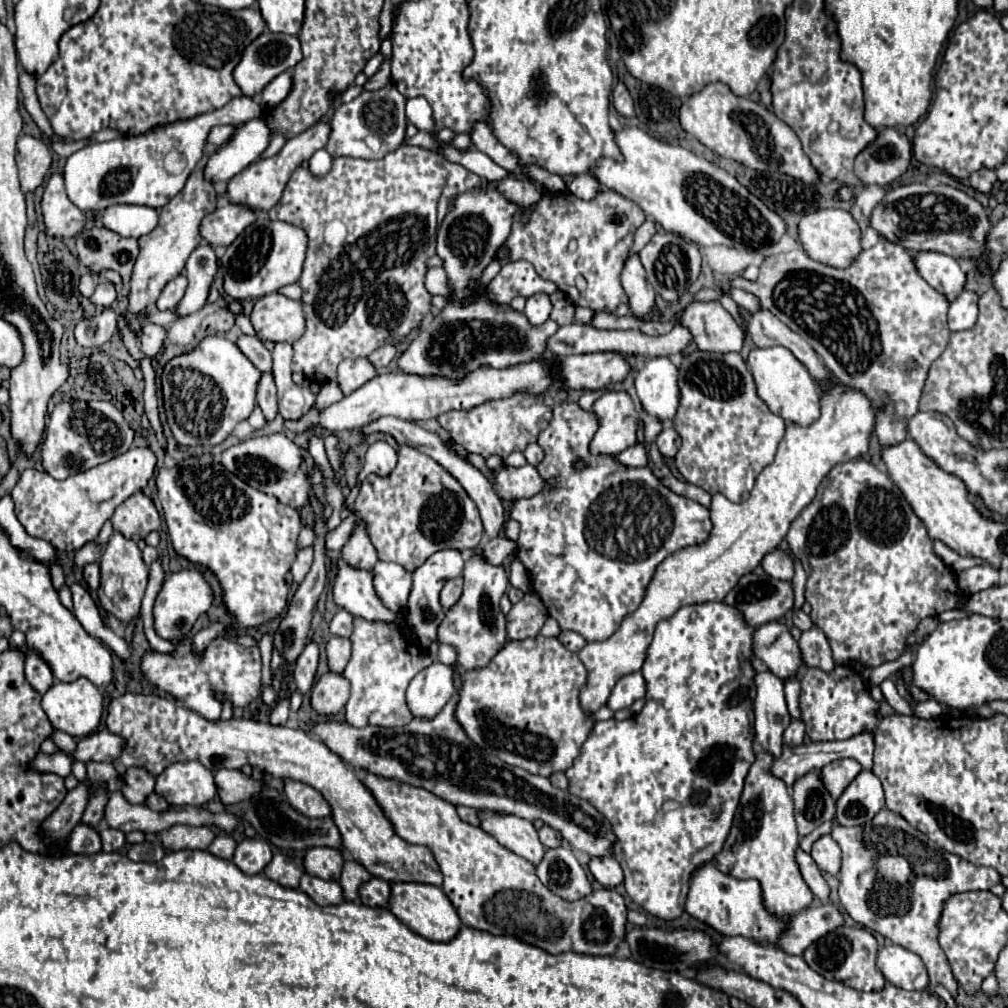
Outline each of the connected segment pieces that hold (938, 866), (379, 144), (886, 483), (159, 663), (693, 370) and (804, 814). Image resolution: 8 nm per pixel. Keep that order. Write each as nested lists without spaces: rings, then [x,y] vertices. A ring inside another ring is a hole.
[[[882,809],[866,825],[836,827],[832,837],[842,849],[838,895],[850,917],[884,935],[892,943],[914,951],[926,965],[930,983],[944,985],[952,995],[956,995],[958,983],[938,945],[938,919],[942,905],[954,893],[990,889],[1000,883],[1002,877],[998,871],[992,867],[976,867],[966,859],[940,849],[918,829],[910,827],[906,819],[888,809]]]
[[[390,83],[378,91],[362,91],[354,101],[342,103],[332,117],[332,133],[326,151],[332,157],[362,157],[362,159],[382,159],[386,153],[398,149],[406,139],[406,99]]]
[[[864,459],[840,463],[826,475],[816,499],[792,523],[786,539],[808,575],[806,601],[812,605],[810,619],[828,637],[836,665],[860,661],[862,665],[878,667],[894,661],[902,655],[908,633],[924,617],[936,617],[942,611],[958,607],[960,589],[954,573],[934,553],[924,523],[916,517],[888,473]]]
[[[216,637],[214,641],[210,641],[210,645],[202,653],[194,653],[192,639],[174,643],[172,653],[158,653],[150,649],[144,653],[140,669],[144,677],[160,691],[166,691],[188,709],[204,715],[210,721],[220,719],[222,699],[218,697],[218,693],[222,693],[224,699],[228,699],[234,707],[246,707],[262,695],[260,651],[256,647],[242,647],[224,637]]]
[[[686,353],[678,365],[678,387],[680,401],[672,425],[682,439],[682,445],[674,457],[676,469],[688,483],[702,487],[710,495],[722,493],[734,503],[746,501],[754,487],[754,479],[766,465],[774,461],[776,447],[786,429],[784,419],[780,415],[774,415],[758,397],[752,373],[748,371],[740,353]]]
[[[810,771],[792,785],[794,817],[800,837],[812,833],[824,821],[834,819],[834,799],[826,791],[820,771]]]

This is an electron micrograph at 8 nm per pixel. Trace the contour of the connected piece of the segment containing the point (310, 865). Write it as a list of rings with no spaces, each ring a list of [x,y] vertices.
[[[314,847],[304,855],[304,871],[320,879],[340,879],[344,867],[342,853],[332,847]]]

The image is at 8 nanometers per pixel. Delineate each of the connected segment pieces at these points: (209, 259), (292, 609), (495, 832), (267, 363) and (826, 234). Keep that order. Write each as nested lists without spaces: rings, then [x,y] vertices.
[[[208,243],[198,245],[192,253],[190,259],[186,261],[186,277],[188,277],[188,289],[182,301],[178,303],[176,311],[186,317],[196,313],[208,297],[208,289],[212,285],[212,279],[218,269],[218,259],[214,255],[214,249]]]
[[[318,519],[316,523],[316,543],[314,543],[314,565],[310,569],[310,573],[306,575],[306,579],[300,583],[298,591],[292,595],[292,599],[288,601],[288,609],[286,609],[286,615],[280,619],[280,625],[272,637],[272,643],[274,643],[274,649],[282,655],[284,663],[286,665],[294,665],[298,655],[302,653],[306,641],[308,641],[308,631],[310,631],[310,621],[312,621],[312,613],[316,609],[316,603],[318,603],[318,597],[324,589],[324,581],[326,581],[326,565],[324,565],[324,533],[326,533],[326,523],[322,519]]]
[[[480,811],[478,815],[482,819],[482,829],[500,845],[528,859],[532,865],[542,861],[546,847],[540,843],[532,823],[526,823],[526,819],[518,819],[516,815],[498,815],[490,811]]]
[[[240,335],[236,339],[236,345],[254,363],[254,367],[258,367],[260,371],[272,371],[272,353],[262,345],[258,337]]]
[[[818,209],[816,213],[804,215],[798,225],[798,233],[804,251],[812,259],[830,267],[850,267],[850,263],[854,263],[854,259],[862,251],[860,225],[854,221],[854,217],[848,211],[842,209]]]

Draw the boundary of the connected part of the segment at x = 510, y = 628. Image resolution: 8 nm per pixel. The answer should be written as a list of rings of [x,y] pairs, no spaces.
[[[526,593],[506,615],[508,639],[536,637],[546,621],[546,607],[536,593]]]

